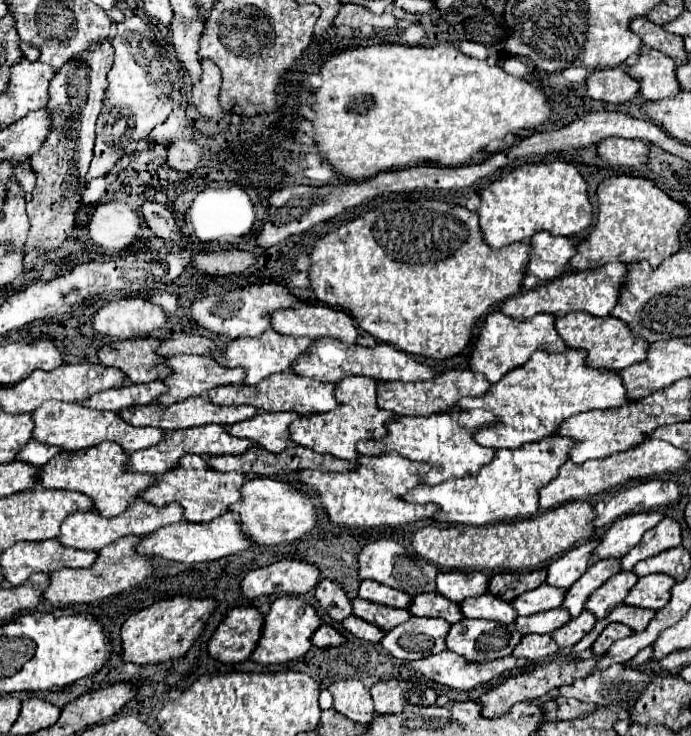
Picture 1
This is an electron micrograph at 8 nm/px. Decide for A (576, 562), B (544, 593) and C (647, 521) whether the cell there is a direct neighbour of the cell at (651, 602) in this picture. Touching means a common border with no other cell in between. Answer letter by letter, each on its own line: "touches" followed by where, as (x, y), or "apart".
A: apart
B: apart
C: apart

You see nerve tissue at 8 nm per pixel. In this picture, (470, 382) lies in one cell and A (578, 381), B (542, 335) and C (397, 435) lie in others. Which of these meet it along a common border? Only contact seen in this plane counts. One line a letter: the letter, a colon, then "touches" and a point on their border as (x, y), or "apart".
A: touches (485, 392)
B: touches (481, 374)
C: touches (426, 415)

